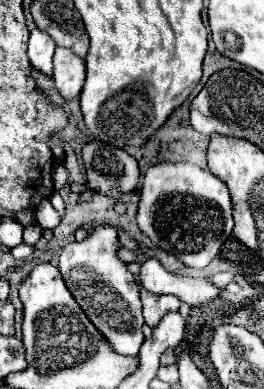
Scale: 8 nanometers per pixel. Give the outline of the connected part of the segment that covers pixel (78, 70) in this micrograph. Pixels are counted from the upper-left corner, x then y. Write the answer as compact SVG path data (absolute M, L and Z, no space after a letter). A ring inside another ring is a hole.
M57 46L53 54L53 82L61 92L61 96L65 100L79 96L83 80L85 80L85 62L79 56L75 56L71 48Z

